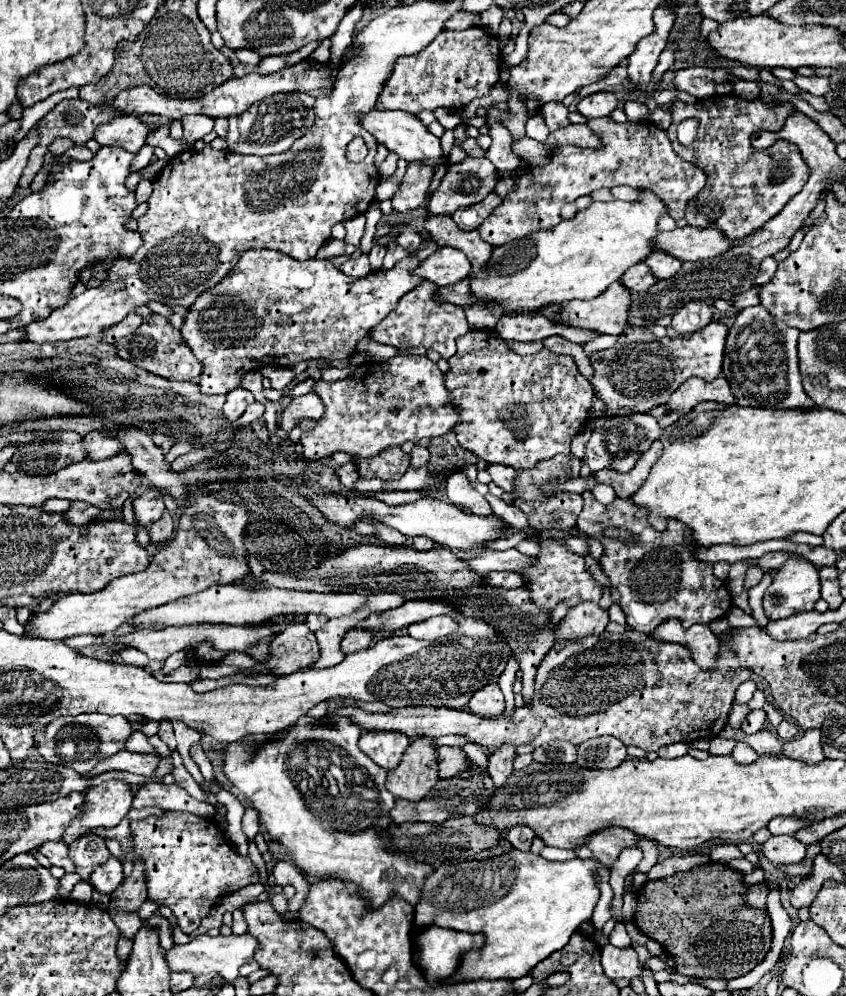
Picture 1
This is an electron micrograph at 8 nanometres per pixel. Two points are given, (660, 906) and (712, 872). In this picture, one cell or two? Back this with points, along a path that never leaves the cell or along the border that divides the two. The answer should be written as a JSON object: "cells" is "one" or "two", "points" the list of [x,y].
{"cells":"one","points":[[685,909]]}

